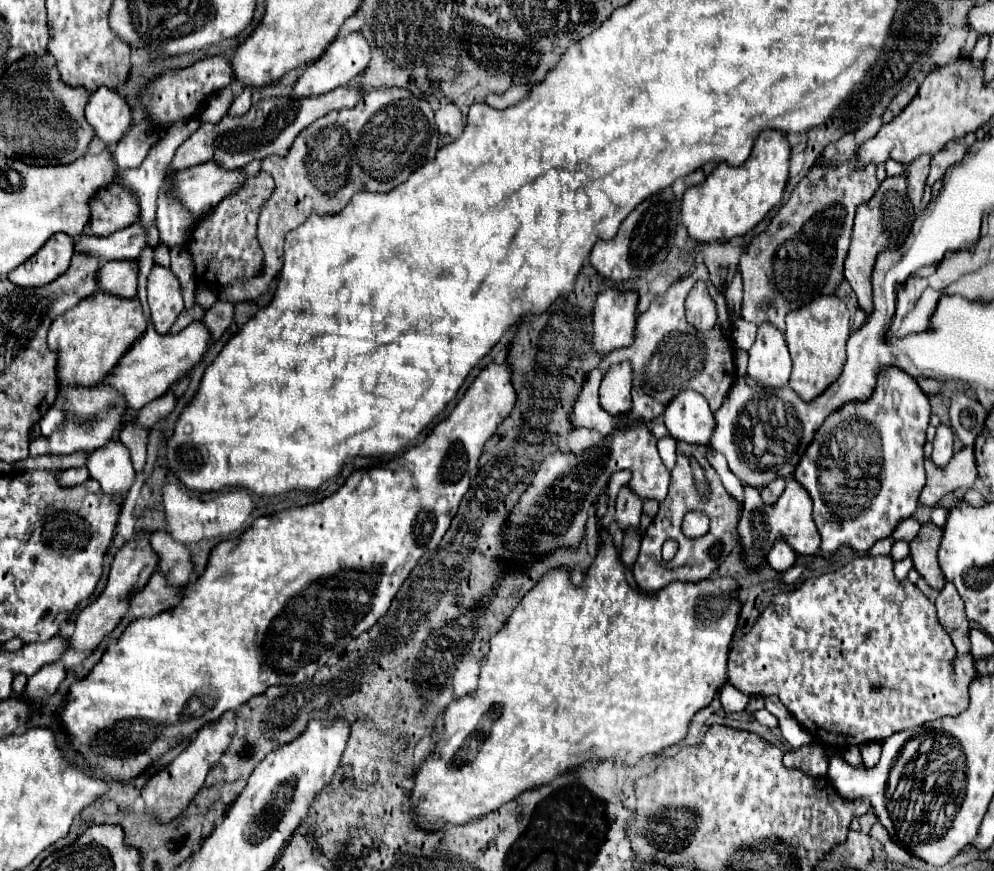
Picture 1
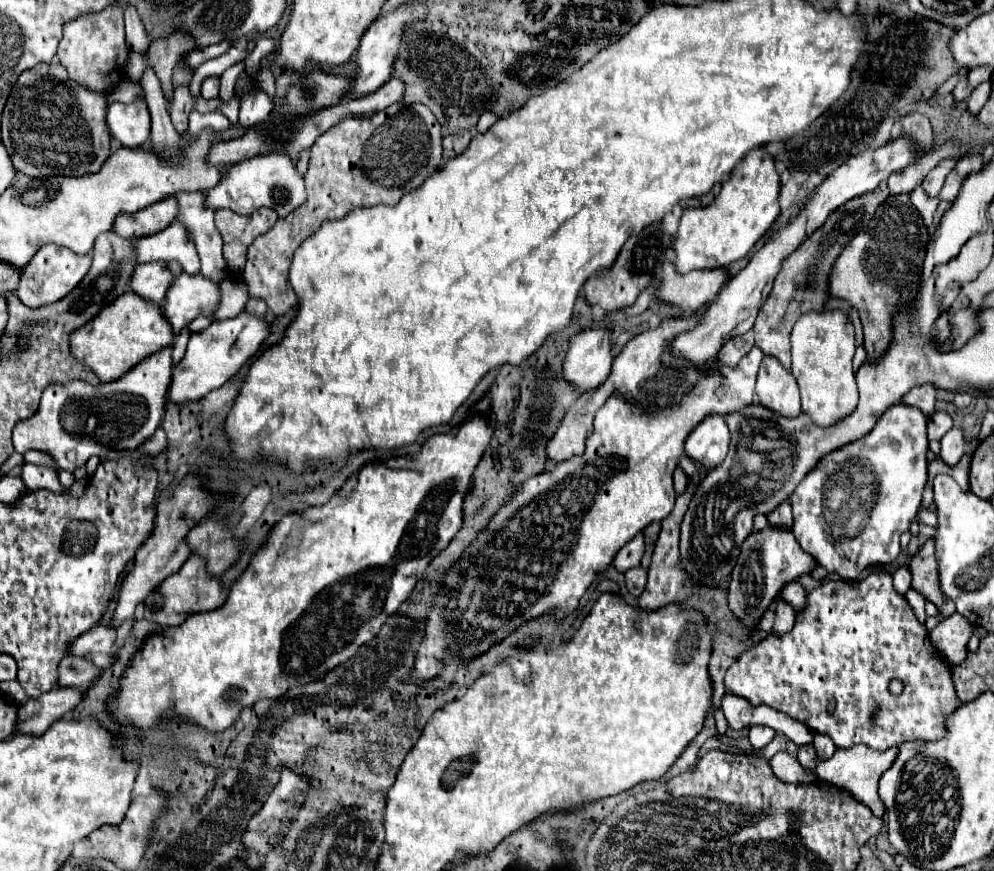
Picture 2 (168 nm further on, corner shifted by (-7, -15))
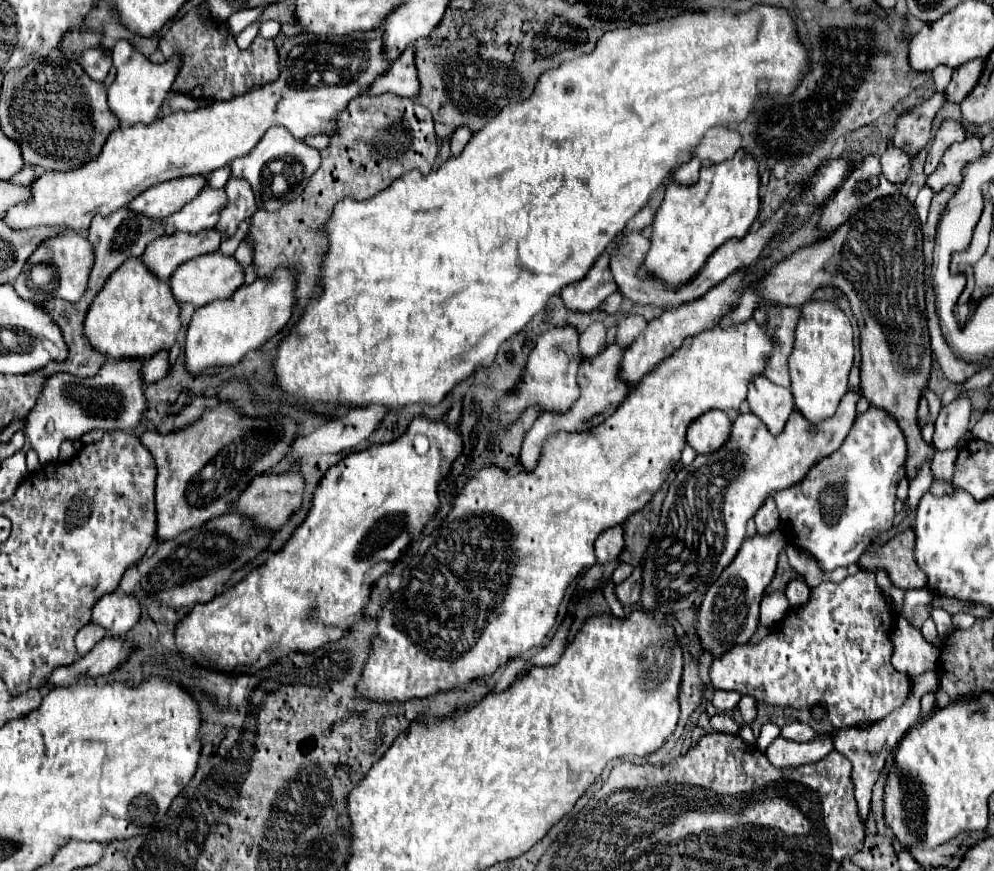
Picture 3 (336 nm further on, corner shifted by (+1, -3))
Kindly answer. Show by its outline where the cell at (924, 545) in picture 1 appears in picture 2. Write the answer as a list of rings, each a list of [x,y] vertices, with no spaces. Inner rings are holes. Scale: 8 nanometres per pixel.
[[[933,539],[925,541],[919,551],[907,563],[911,571],[911,589],[919,591],[927,601],[931,601],[943,617],[955,613],[955,603],[951,603],[939,589],[937,581],[937,561],[935,561],[935,543]]]

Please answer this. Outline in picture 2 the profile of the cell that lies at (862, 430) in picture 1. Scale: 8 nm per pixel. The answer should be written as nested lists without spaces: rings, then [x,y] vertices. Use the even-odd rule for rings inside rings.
[[[893,405],[893,407],[889,407],[879,417],[877,425],[863,439],[859,439],[855,443],[849,443],[849,445],[845,445],[845,447],[829,453],[827,457],[823,457],[817,463],[817,467],[813,471],[809,471],[809,475],[797,485],[797,489],[789,497],[789,503],[791,503],[791,509],[793,509],[793,517],[795,517],[791,533],[795,535],[795,539],[803,547],[803,551],[807,551],[809,555],[813,555],[815,561],[819,565],[823,565],[829,573],[837,573],[843,579],[859,579],[859,575],[863,573],[863,569],[867,569],[871,565],[887,565],[887,563],[891,563],[899,555],[899,551],[901,551],[901,547],[899,547],[901,533],[905,533],[909,529],[911,519],[917,517],[917,509],[921,507],[921,493],[923,493],[923,487],[927,485],[927,449],[929,449],[929,441],[927,441],[927,417],[919,409],[915,409],[915,407]]]

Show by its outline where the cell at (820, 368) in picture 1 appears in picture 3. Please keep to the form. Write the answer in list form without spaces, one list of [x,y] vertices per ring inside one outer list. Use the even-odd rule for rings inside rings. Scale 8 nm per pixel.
[[[809,301],[801,307],[801,319],[795,327],[795,343],[789,355],[789,375],[791,391],[795,397],[795,409],[801,411],[811,423],[829,419],[847,391],[847,375],[853,365],[853,331],[845,313],[833,301]]]

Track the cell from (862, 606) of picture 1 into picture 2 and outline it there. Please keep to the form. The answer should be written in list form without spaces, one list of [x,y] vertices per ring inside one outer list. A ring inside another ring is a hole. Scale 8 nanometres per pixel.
[[[887,571],[871,573],[869,577],[865,577],[863,581],[859,581],[853,587],[847,585],[847,583],[843,583],[843,581],[827,581],[823,585],[819,585],[817,589],[813,589],[809,593],[809,601],[807,601],[805,611],[797,613],[795,627],[787,635],[769,635],[767,639],[763,639],[755,647],[743,651],[743,655],[727,669],[725,689],[727,689],[727,693],[739,695],[739,697],[747,699],[753,705],[769,705],[771,709],[789,715],[791,719],[801,721],[813,733],[825,733],[825,735],[829,735],[833,739],[833,743],[837,747],[841,747],[841,749],[847,749],[847,747],[857,745],[857,743],[863,743],[863,745],[869,745],[869,747],[873,747],[877,751],[885,751],[887,747],[895,747],[895,745],[901,745],[901,743],[913,741],[913,739],[929,739],[929,741],[935,741],[935,739],[939,739],[939,737],[945,735],[945,717],[951,715],[961,705],[959,699],[957,699],[955,687],[953,687],[949,663],[935,649],[935,645],[929,639],[927,627],[917,621],[917,617],[915,617],[913,609],[909,607],[909,603],[905,601],[905,597],[899,595],[893,589],[893,579],[891,579],[891,573],[887,573]],[[891,679],[899,679],[903,683],[903,693],[897,695],[897,697],[889,693],[889,681]],[[831,697],[837,701],[837,707],[835,707],[835,713],[833,715],[827,713],[827,703],[829,703]]]

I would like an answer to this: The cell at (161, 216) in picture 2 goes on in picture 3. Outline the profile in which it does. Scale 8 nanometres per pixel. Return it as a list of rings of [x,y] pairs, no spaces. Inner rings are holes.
[[[205,177],[191,179],[173,179],[171,183],[161,183],[159,187],[151,187],[151,191],[143,191],[137,199],[133,199],[127,207],[149,219],[163,219],[171,213],[179,211],[183,203],[189,203],[201,189],[205,187]]]

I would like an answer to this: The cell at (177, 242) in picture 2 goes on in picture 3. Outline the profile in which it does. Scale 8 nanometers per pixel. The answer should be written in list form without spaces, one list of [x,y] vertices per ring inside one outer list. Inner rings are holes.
[[[203,189],[181,211],[161,219],[161,225],[173,227],[175,233],[195,235],[195,233],[215,227],[219,219],[219,207],[223,207],[223,189],[217,189],[217,191]]]

